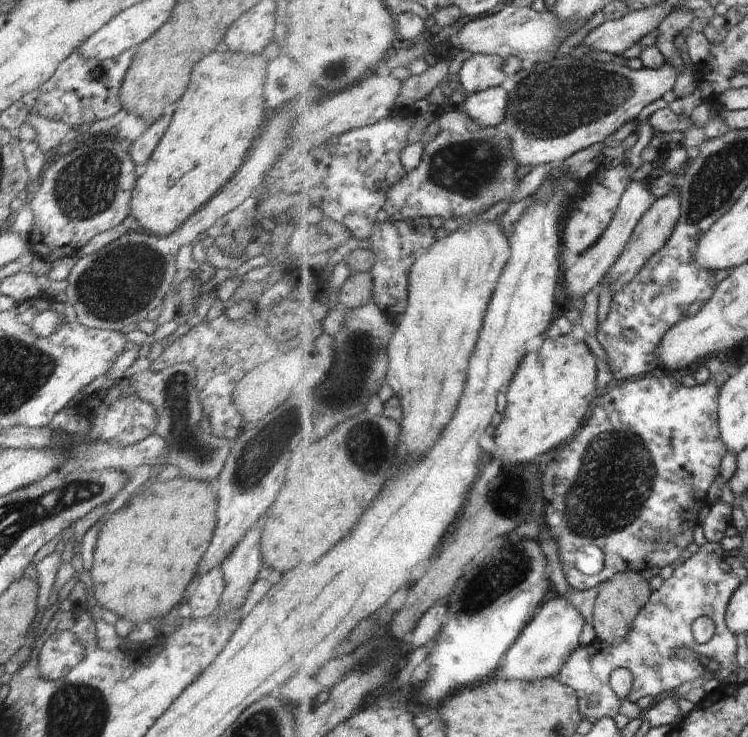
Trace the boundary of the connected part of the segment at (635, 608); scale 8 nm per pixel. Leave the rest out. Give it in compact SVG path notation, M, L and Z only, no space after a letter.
M620 572L614 578L602 582L593 609L592 626L597 639L607 646L622 646L628 640L630 632L634 630L633 624L638 614L648 606L653 594L654 590L650 587L649 580L639 572Z

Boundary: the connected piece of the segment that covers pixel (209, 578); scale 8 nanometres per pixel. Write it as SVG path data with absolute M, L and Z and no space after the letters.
M213 568L198 580L188 597L194 618L210 616L217 608L225 587L223 572Z

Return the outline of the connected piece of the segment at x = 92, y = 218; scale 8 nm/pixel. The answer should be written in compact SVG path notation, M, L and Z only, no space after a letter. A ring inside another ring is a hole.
M113 136L104 140L94 140L62 158L56 156L39 178L40 188L36 190L33 200L29 203L34 214L34 230L27 239L31 252L50 263L66 257L78 259L82 248L96 234L118 226L130 210L130 199L137 179L134 173L135 165L128 147Z

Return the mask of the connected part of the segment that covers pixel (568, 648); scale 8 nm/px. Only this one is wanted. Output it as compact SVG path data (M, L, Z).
M553 594L522 632L520 639L507 652L503 666L496 677L504 680L524 680L524 682L550 677L558 678L570 658L573 658L574 652L581 647L580 636L584 628L586 628L586 620L582 612L570 600Z

